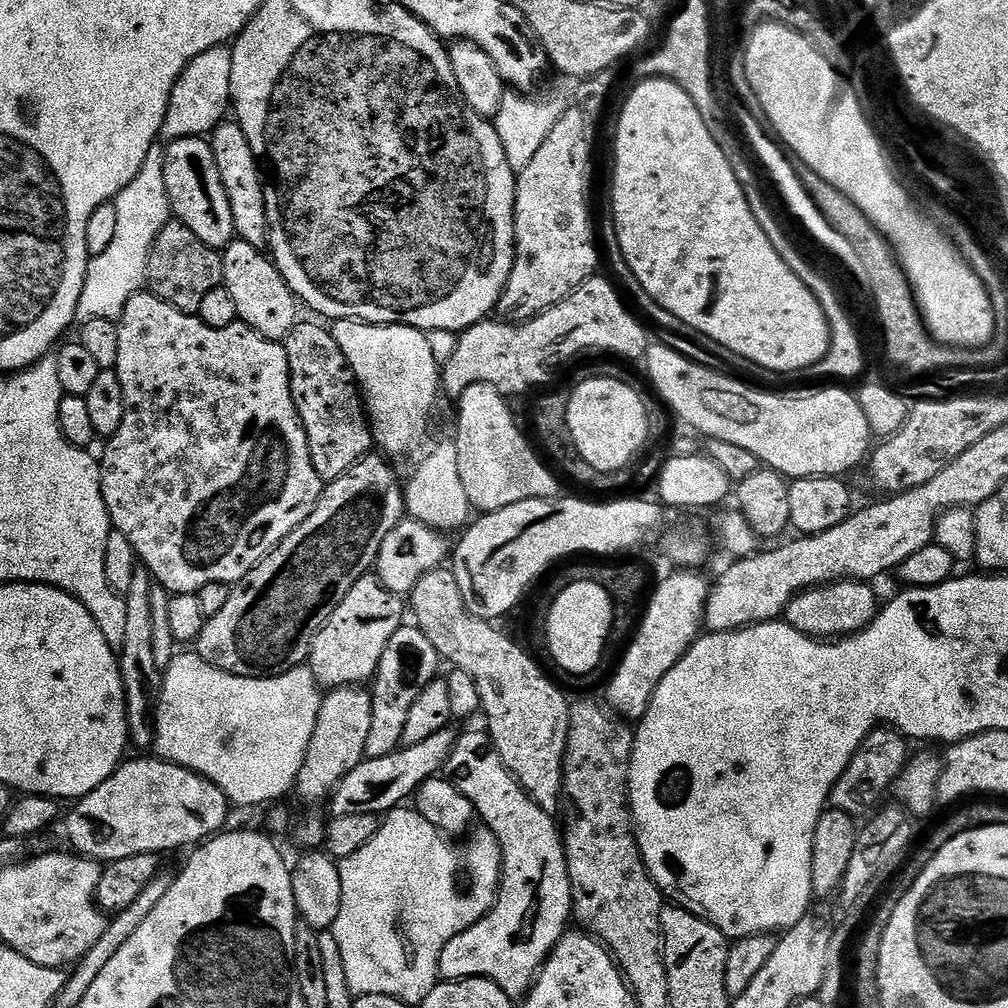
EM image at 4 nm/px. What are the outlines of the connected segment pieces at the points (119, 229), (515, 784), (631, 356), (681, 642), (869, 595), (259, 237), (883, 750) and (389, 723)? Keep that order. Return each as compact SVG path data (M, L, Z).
M159 147L150 150L148 160L142 162L142 170L138 170L136 177L117 194L114 203L117 213L114 238L104 252L93 255L88 262L78 307L79 315L84 318L93 316L115 321L128 299L145 287L150 246L170 219L170 201L164 182L164 153Z
M483 731L468 732L465 736L463 733L463 735L457 739L456 745L453 746L452 753L448 756L448 760L445 762L442 772L457 790L462 794L466 794L466 798L470 798L470 802L476 807L477 817L479 817L481 821L484 819L483 827L494 834L494 838L498 842L500 853L502 854L502 866L500 867L500 891L496 897L496 903L492 906L492 911L477 924L470 926L462 934L450 938L450 942L446 942L446 946L440 955L439 979L447 982L449 980L468 980L472 976L481 976L490 982L494 982L506 995L513 998L523 998L528 995L528 990L532 987L532 982L536 979L537 972L544 967L549 954L554 950L556 943L564 937L565 931L569 927L570 921L573 919L572 887L570 886L568 867L566 866L566 858L564 857L564 841L562 839L561 829L558 827L557 821L556 824L552 821L553 817L549 812L542 810L542 806L538 806L534 803L534 801L525 794L522 785L508 773L507 766L500 760L500 755L498 755L495 748L493 748L492 741L488 739Z
M597 274L586 283L574 289L569 296L564 297L561 304L554 305L540 312L532 320L523 322L501 322L496 318L485 318L473 328L465 328L459 333L454 354L442 365L442 388L449 392L452 398L458 398L470 386L489 384L500 389L505 397L513 398L519 392L527 390L531 384L544 384L552 376L552 371L559 364L567 362L571 356L584 352L587 348L597 348L600 352L613 352L624 360L643 361L648 350L650 337L648 329L641 324L635 311L626 303L625 297L611 284L611 279L603 280L603 275Z
M672 570L668 577L651 592L646 600L646 607L639 617L640 629L636 632L636 637L628 644L628 649L624 652L624 657L620 660L620 665L616 668L616 673L612 676L612 681L608 684L608 700L606 704L617 717L623 718L628 722L639 722L644 717L646 710L652 701L654 690L662 682L670 670L682 657L690 650L692 643L701 635L702 623L704 621L704 603L708 601L708 589L710 580L703 576L700 570Z
M841 580L800 592L784 609L783 623L813 638L843 638L861 632L876 617L878 603L871 583L863 580Z
M235 122L217 124L210 133L210 143L220 181L230 204L230 214L234 218L236 236L250 242L255 248L263 249L266 244L264 181L254 158L254 150L250 150L250 142L246 142L246 134L242 134L239 124Z
M887 726L873 728L872 733L860 744L859 750L852 755L851 762L838 778L838 782L834 782L830 797L831 807L844 811L853 818L860 818L863 812L871 813L887 792L889 795L897 778L904 773L904 767L910 759L908 747L910 747L909 741L899 732Z
M401 626L386 642L386 650L382 650L382 658L378 662L378 670L370 684L372 693L372 717L370 718L370 734L366 734L364 755L367 759L382 758L401 747L402 730L406 726L406 714L410 714L410 706L422 694L424 687L437 677L442 667L440 656L430 646L430 638L422 634L415 626Z

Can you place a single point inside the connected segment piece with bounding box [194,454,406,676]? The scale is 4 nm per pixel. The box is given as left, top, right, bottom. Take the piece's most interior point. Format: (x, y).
(294, 589)

